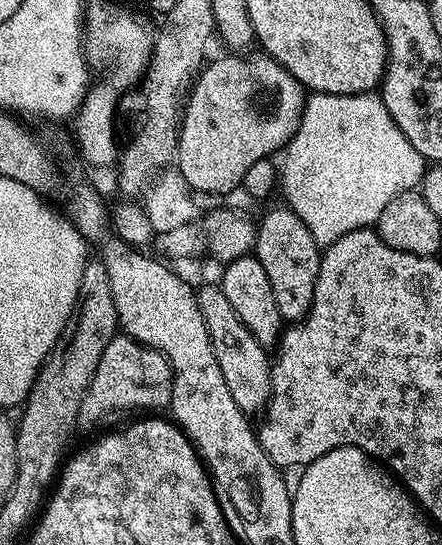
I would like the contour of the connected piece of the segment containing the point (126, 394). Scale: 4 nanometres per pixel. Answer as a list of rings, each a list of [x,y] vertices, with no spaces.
[[[119,333],[115,335],[114,340],[108,345],[108,349],[104,349],[104,357],[100,357],[100,365],[96,365],[96,373],[92,377],[92,385],[88,385],[88,389],[86,390],[86,396],[84,397],[84,401],[80,405],[80,413],[78,414],[78,427],[81,430],[90,431],[93,427],[106,427],[102,429],[110,429],[115,425],[121,424],[123,422],[122,415],[126,415],[129,411],[142,411],[138,413],[158,413],[161,409],[169,408],[170,406],[170,398],[172,397],[172,381],[174,380],[174,370],[170,367],[170,362],[167,361],[163,355],[159,353],[156,349],[152,349],[151,347],[144,346],[143,343],[138,343],[135,339],[131,339],[129,335],[125,333]]]

